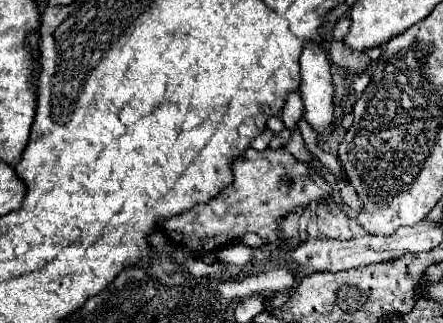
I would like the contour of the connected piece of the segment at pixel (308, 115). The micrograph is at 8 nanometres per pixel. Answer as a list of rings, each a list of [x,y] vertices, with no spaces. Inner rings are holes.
[[[307,41],[299,63],[299,93],[303,99],[303,119],[317,135],[325,135],[333,123],[333,85],[323,47],[315,41]]]

